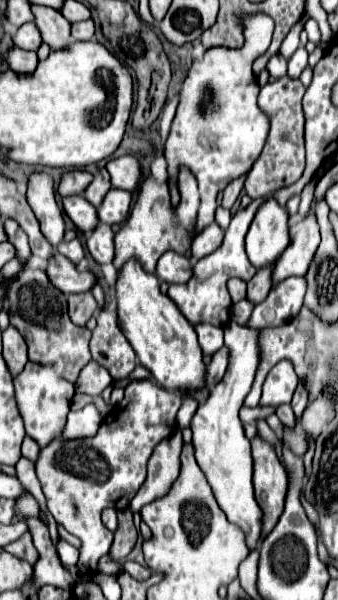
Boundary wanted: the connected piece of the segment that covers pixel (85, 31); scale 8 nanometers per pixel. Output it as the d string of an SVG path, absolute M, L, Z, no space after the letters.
M84 20L72 24L72 40L94 40L94 22Z

